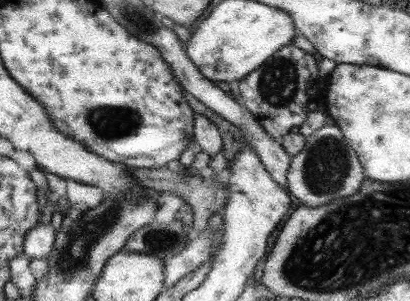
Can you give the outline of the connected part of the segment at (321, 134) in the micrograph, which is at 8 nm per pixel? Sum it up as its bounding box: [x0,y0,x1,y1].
[285,123,365,207]

